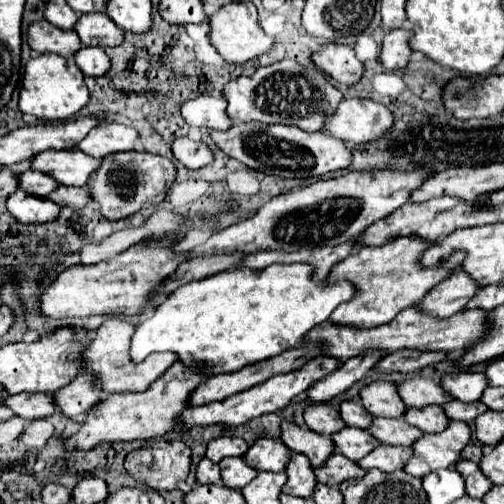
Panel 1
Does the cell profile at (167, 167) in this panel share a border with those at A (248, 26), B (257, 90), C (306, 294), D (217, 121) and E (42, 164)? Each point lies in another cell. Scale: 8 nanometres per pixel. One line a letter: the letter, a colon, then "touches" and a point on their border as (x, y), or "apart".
A: apart
B: apart
C: apart
D: apart
E: touches (91, 172)

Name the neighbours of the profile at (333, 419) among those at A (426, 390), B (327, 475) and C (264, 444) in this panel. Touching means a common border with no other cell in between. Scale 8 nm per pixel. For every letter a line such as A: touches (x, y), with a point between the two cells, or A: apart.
A: apart
B: apart
C: apart

